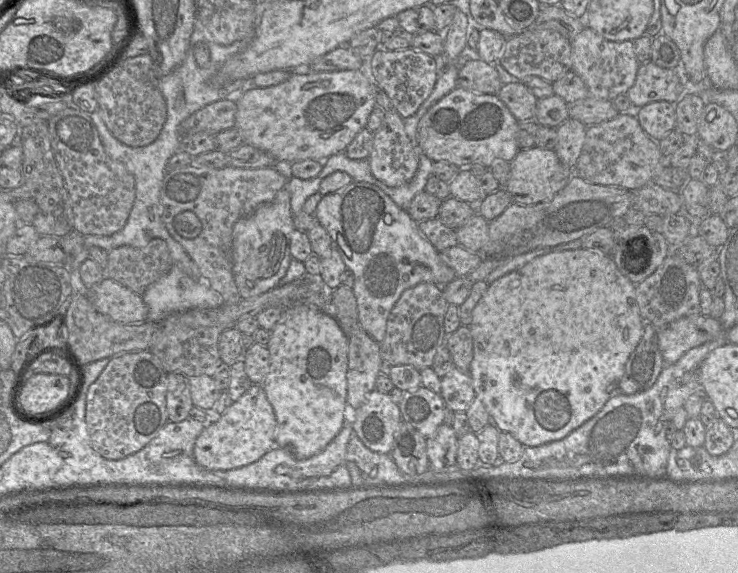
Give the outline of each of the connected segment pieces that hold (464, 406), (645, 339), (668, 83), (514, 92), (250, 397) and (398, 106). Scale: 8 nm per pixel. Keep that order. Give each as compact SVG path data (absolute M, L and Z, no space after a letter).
M458 368L441 378L440 395L446 407L455 413L465 413L477 397L470 374Z
M645 323L643 336L626 362L619 392L631 395L650 389L665 366L658 330L651 323Z
M652 61L640 63L635 82L625 93L637 107L654 101L676 103L685 94L685 88L673 68L662 68Z
M521 81L504 84L497 96L518 121L535 119L537 98Z
M261 385L248 389L216 420L208 422L193 447L195 462L211 471L227 471L247 466L275 446L276 418Z
M411 47L394 51L377 50L369 59L364 59L360 70L389 97L395 111L403 119L412 116L418 110L433 91L437 80L435 58Z

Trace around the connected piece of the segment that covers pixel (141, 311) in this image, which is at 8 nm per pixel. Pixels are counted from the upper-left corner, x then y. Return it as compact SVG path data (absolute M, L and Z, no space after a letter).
M110 278L86 288L85 294L100 313L116 322L130 324L147 320L148 307L142 295Z

